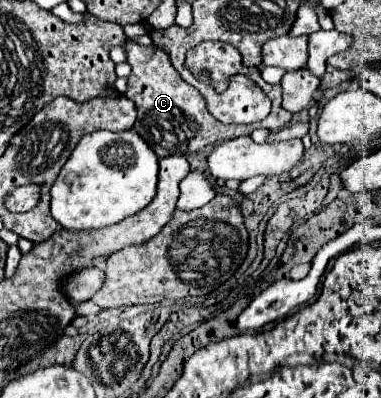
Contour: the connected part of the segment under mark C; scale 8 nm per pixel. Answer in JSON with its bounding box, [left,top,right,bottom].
[125,41,257,157]

